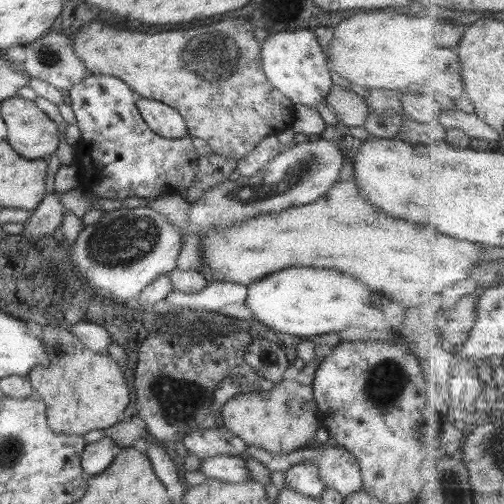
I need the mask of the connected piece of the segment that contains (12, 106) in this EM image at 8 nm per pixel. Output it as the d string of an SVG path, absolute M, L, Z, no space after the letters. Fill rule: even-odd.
M14 96L1 102L2 118L7 126L7 141L21 156L30 160L44 159L56 153L60 144L58 124L50 119L34 101Z

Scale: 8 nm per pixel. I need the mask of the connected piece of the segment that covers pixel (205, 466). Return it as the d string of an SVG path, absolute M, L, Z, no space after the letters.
M212 456L212 458L204 458L200 463L200 471L207 478L216 478L230 482L230 484L238 484L244 482L250 477L250 471L246 467L246 459L238 456Z

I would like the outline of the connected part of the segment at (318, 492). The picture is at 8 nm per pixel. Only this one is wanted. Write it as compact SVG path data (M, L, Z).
M298 459L294 466L285 472L285 484L304 496L318 500L325 490L318 464L314 460Z

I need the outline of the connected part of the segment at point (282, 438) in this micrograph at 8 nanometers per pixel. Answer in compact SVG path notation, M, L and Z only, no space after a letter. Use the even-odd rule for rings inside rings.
M319 352L312 363L306 364L298 373L292 391L288 391L286 386L275 384L272 389L264 392L236 394L221 410L224 428L232 431L247 445L262 448L270 454L296 452L298 455L301 449L308 446L308 442L314 440L314 434L320 425L317 404L313 398L313 382L315 372L324 358Z

